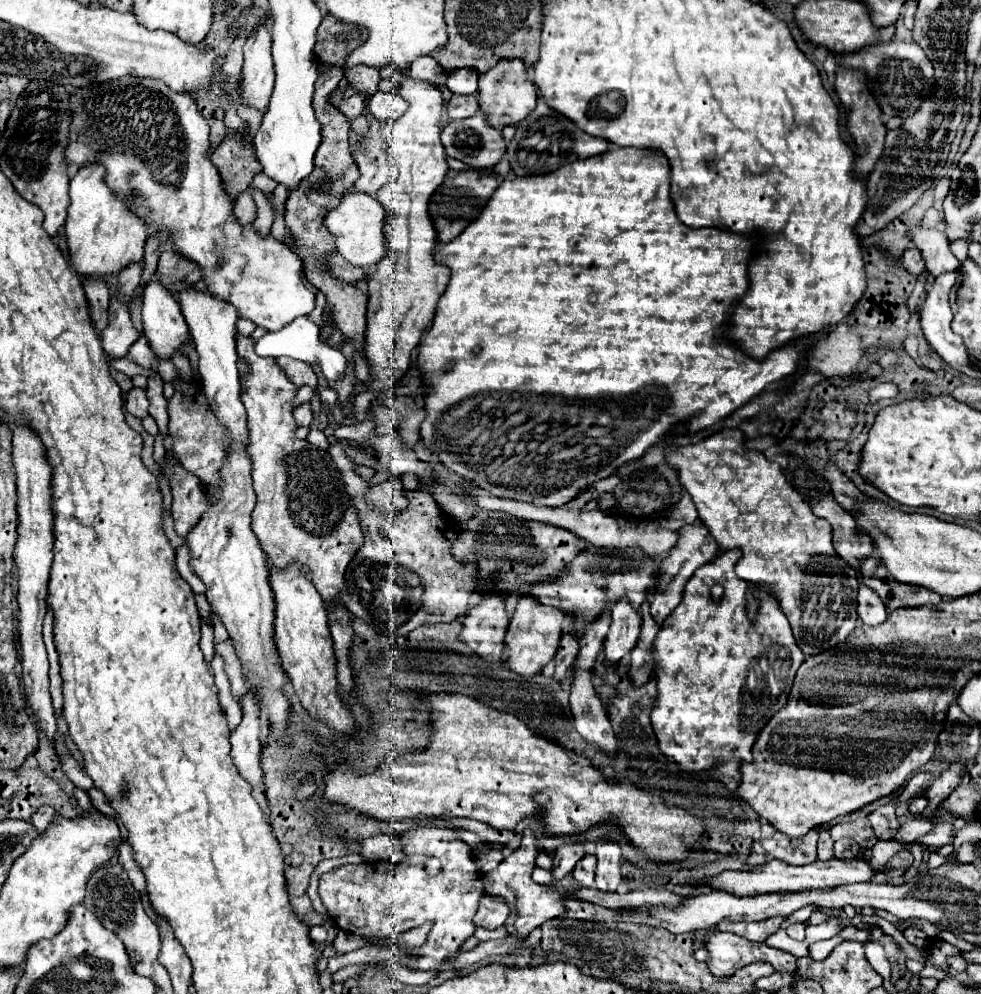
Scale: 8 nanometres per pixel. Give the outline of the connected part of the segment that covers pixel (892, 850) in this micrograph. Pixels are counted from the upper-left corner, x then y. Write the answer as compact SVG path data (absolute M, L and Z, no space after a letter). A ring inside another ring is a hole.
M879 840L872 848L872 857L869 863L881 871L896 853L905 850L908 845L894 840Z

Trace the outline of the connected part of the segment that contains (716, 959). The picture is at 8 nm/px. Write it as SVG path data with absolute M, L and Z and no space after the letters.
M713 930L709 934L705 934L703 944L709 952L709 960L707 966L711 970L713 976L731 976L735 974L735 970L753 964L753 962L769 962L773 964L775 972L793 972L795 970L795 962L797 958L767 946L765 942L749 942L737 934L727 934L727 932L719 932Z

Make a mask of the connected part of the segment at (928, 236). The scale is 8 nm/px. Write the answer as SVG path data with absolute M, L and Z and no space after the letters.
M911 226L907 230L907 238L921 252L929 274L939 276L943 272L951 272L959 268L959 260L949 250L949 242L943 232L925 226Z

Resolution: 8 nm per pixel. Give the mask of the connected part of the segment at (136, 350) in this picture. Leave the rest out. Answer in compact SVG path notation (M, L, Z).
M141 336L141 338L131 346L127 358L133 360L133 362L137 362L139 366L145 366L145 368L153 368L153 364L155 364L155 354L151 352L145 336Z

